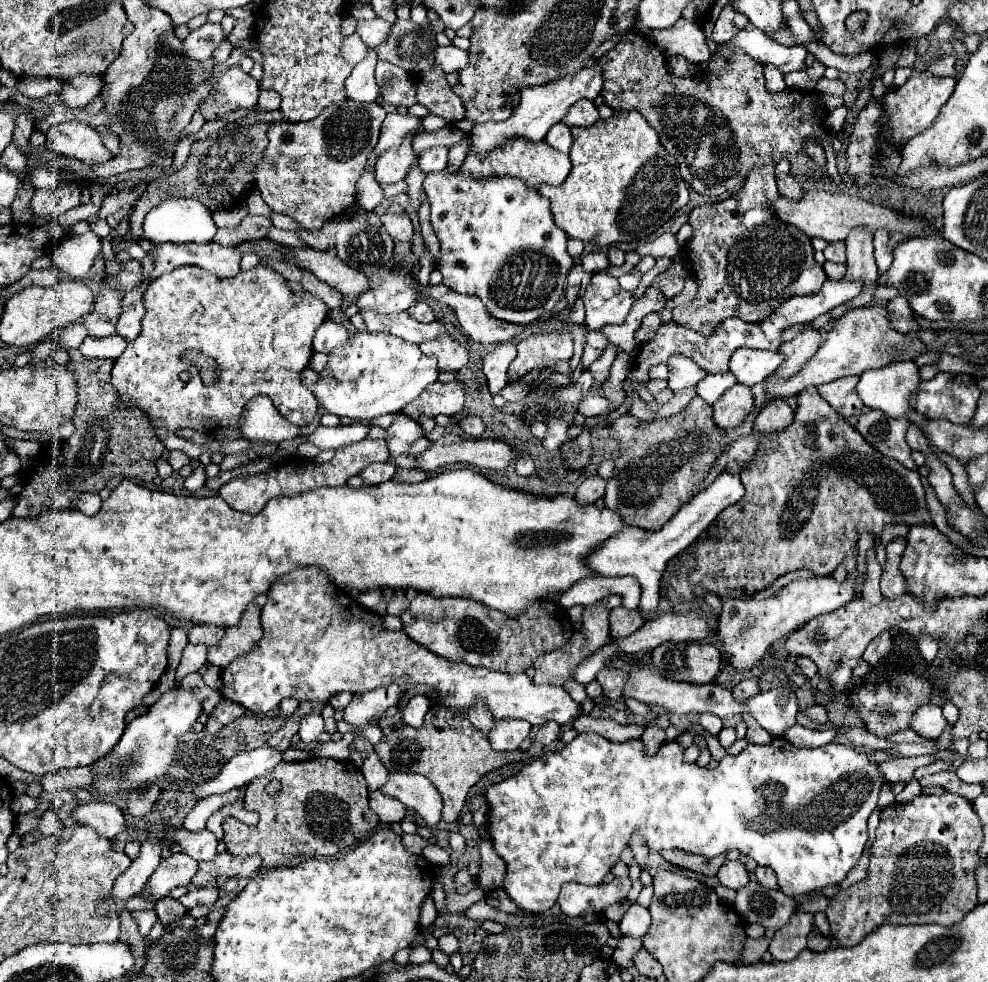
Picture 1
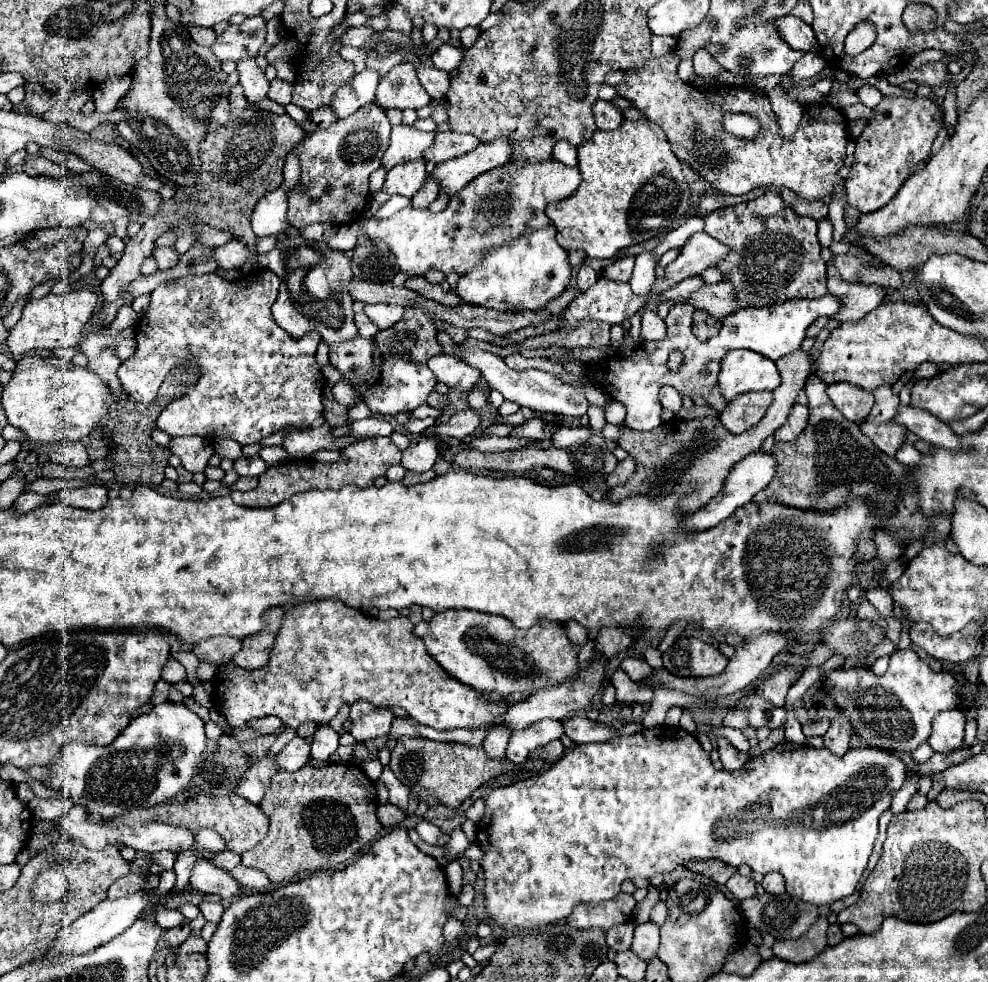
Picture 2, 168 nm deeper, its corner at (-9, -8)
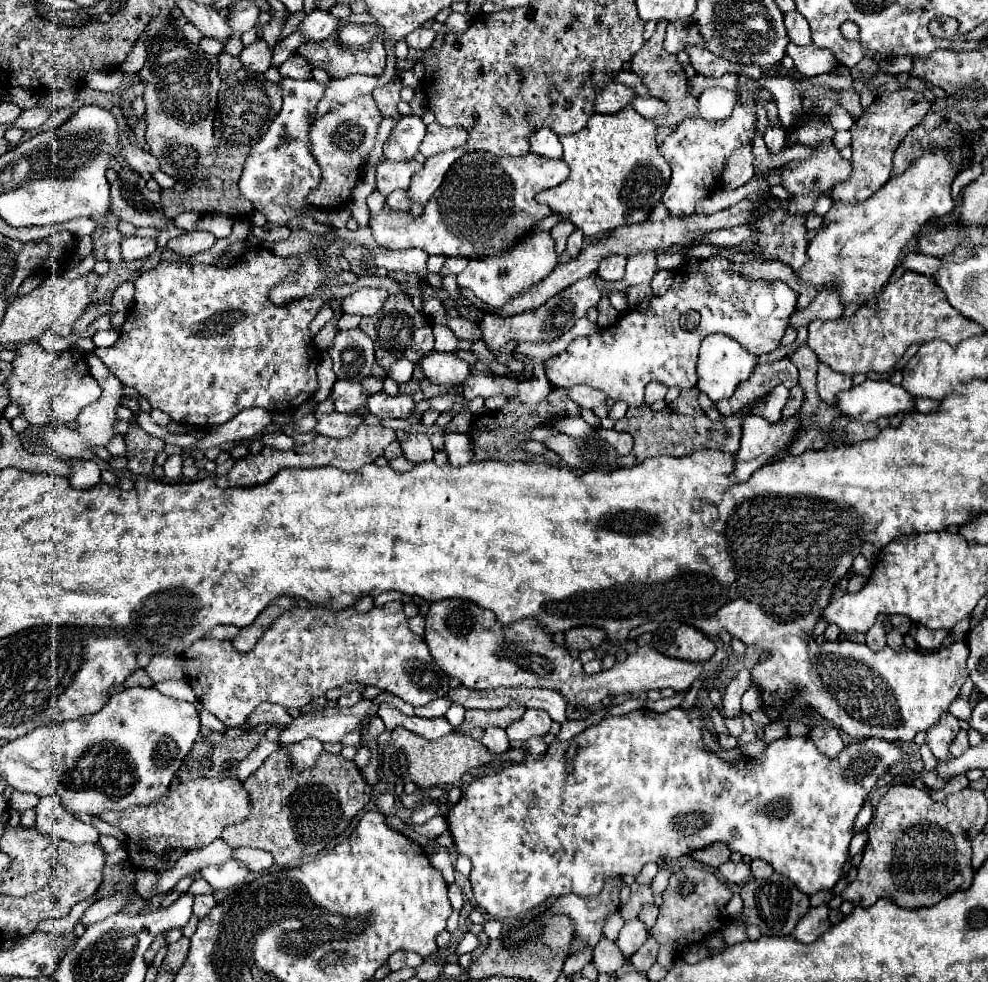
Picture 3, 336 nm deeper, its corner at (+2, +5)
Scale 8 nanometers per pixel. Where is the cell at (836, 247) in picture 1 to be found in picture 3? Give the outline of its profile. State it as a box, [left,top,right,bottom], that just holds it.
[795,149,961,303]

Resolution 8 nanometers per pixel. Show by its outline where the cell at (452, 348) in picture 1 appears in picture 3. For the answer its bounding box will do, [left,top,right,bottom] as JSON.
[421,351,469,385]

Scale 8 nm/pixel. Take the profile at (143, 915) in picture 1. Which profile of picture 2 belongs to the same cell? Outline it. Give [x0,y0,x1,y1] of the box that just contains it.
[156,908,184,930]

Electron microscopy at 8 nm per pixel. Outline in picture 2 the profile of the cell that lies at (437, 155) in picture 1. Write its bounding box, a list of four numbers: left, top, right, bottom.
[410,178,438,210]

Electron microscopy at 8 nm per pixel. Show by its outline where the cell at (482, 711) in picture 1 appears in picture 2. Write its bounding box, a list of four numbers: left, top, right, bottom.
[484,726,510,760]

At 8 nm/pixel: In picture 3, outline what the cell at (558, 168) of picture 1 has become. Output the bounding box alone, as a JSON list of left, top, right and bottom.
[369,151,569,257]

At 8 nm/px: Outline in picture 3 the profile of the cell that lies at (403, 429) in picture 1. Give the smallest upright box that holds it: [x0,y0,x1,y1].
[401,433,433,463]

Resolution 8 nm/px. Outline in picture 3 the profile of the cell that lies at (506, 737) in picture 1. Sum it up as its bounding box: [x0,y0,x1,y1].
[505,709,553,741]

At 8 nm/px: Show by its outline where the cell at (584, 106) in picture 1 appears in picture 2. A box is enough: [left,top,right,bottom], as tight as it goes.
[594,100,624,130]

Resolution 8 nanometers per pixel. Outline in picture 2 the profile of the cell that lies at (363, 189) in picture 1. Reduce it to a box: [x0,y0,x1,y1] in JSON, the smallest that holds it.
[382,126,434,168]

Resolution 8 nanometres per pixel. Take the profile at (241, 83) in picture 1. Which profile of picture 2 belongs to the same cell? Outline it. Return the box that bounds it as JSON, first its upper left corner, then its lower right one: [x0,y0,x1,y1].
[238,58,270,102]

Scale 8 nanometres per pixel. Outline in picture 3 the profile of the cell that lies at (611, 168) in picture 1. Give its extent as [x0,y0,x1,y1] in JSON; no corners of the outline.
[537,105,671,237]

